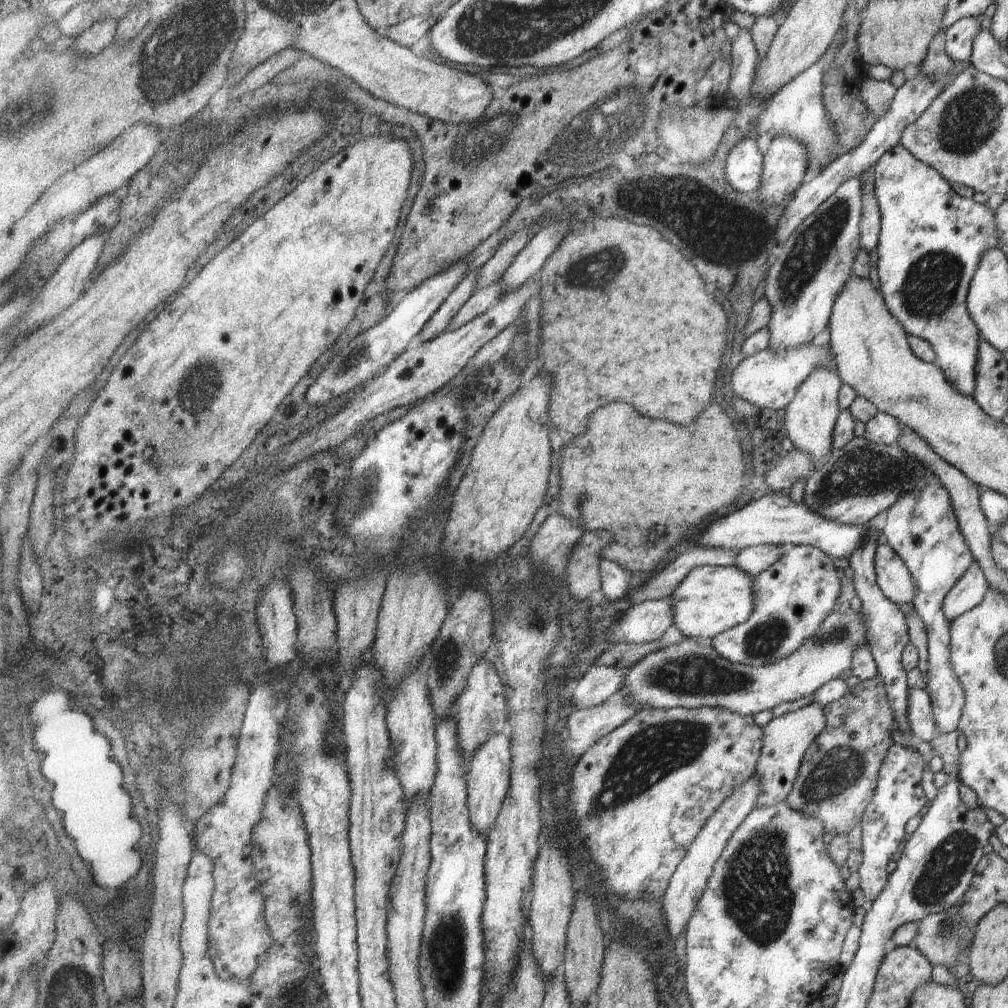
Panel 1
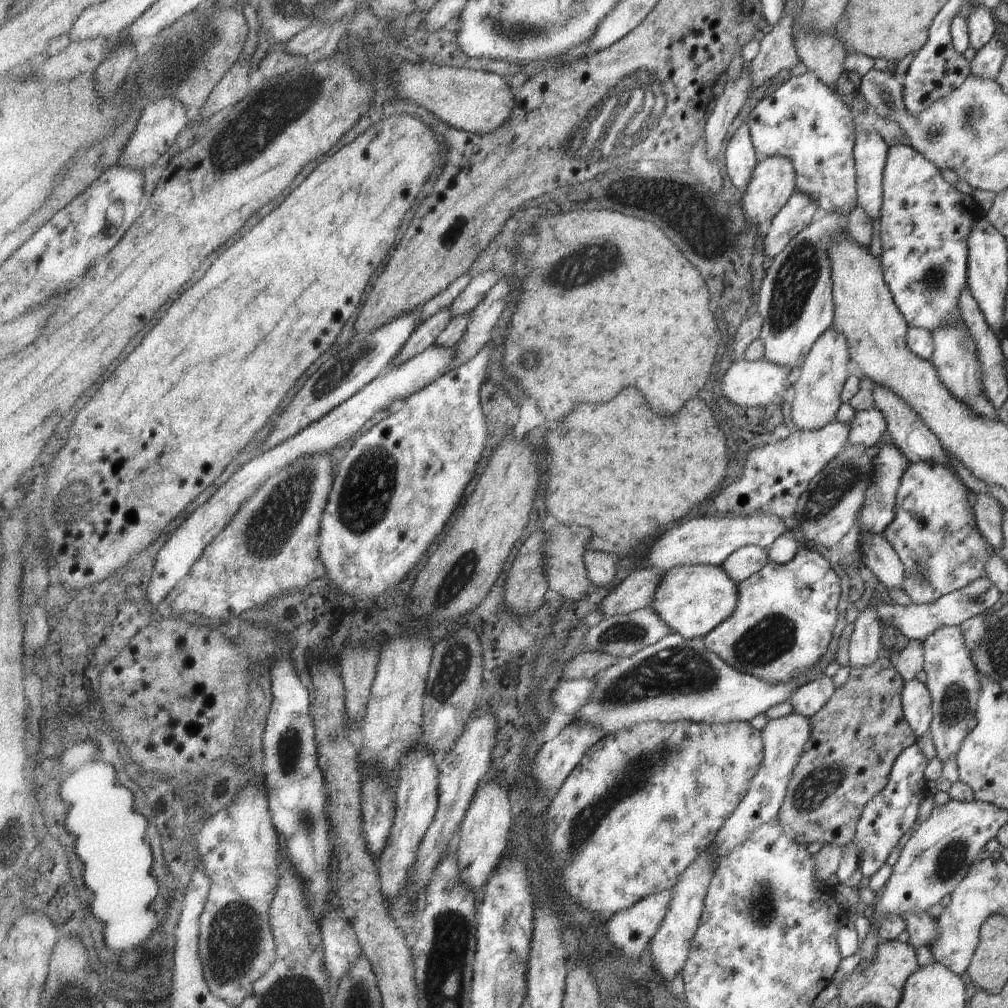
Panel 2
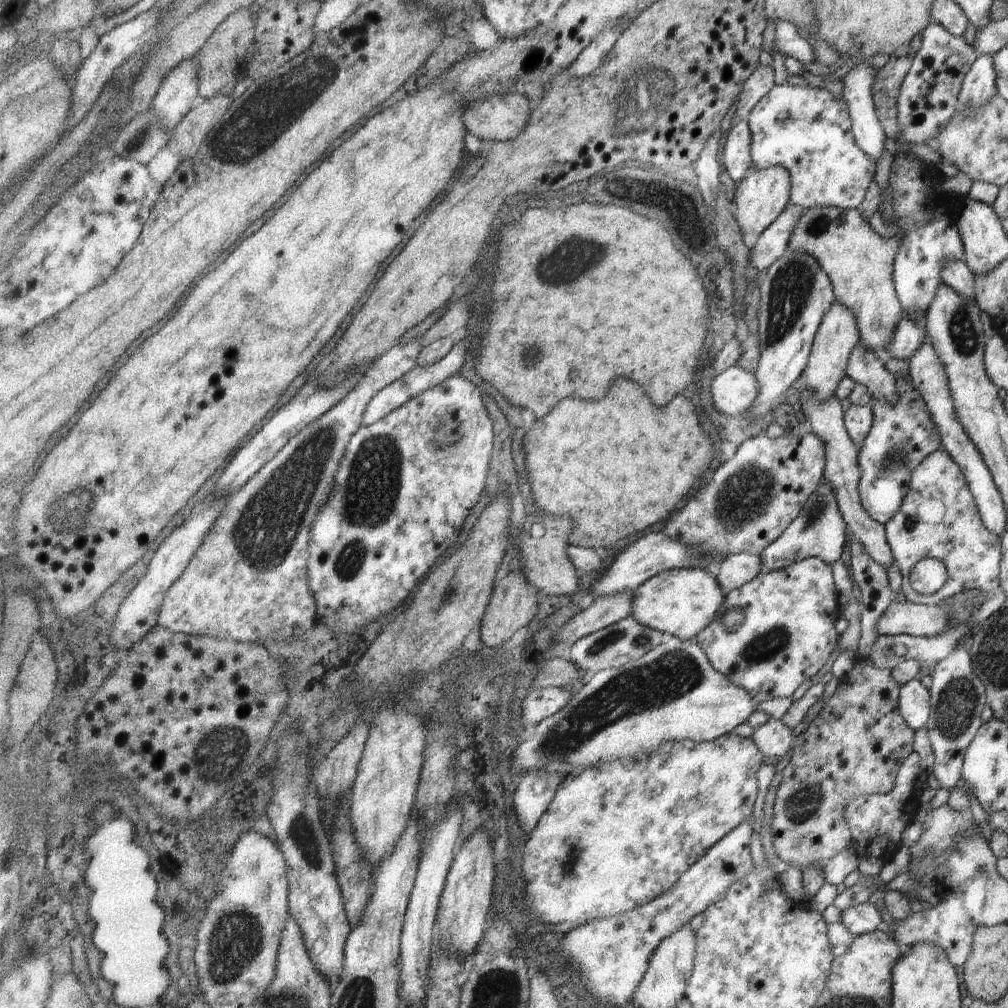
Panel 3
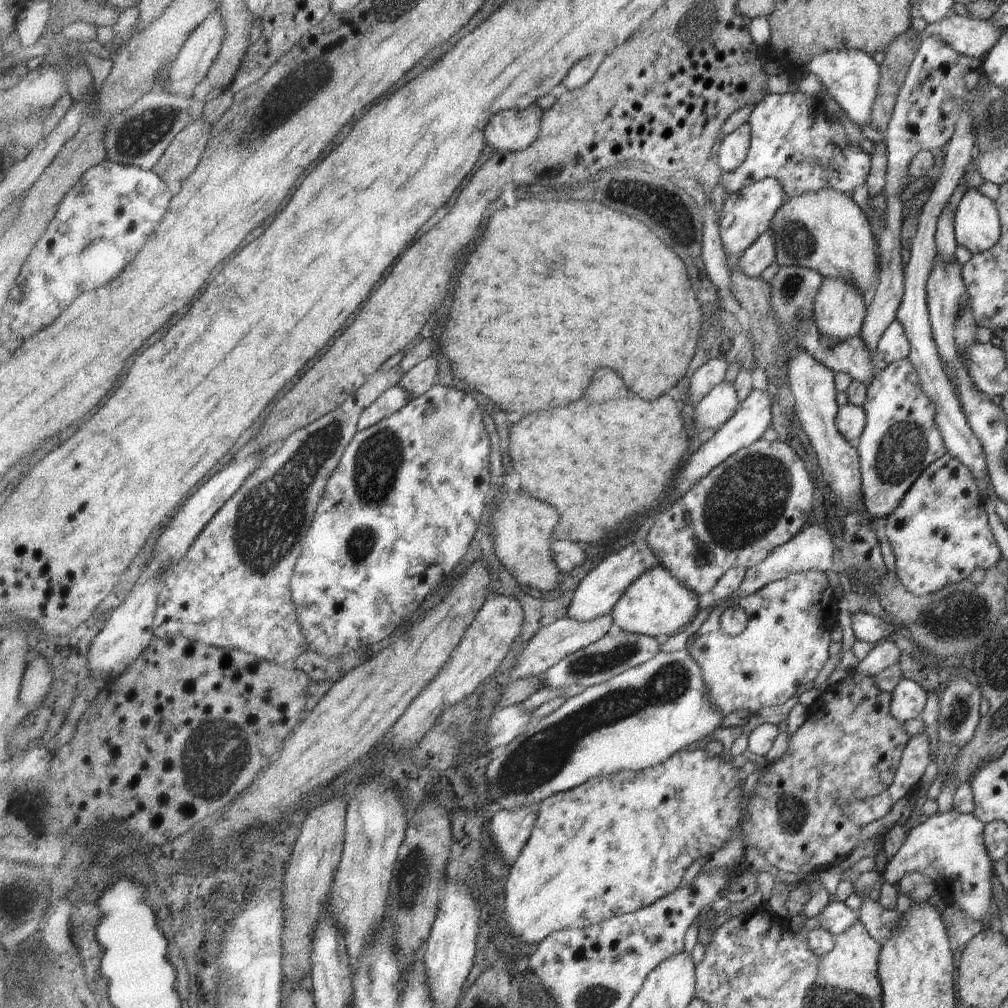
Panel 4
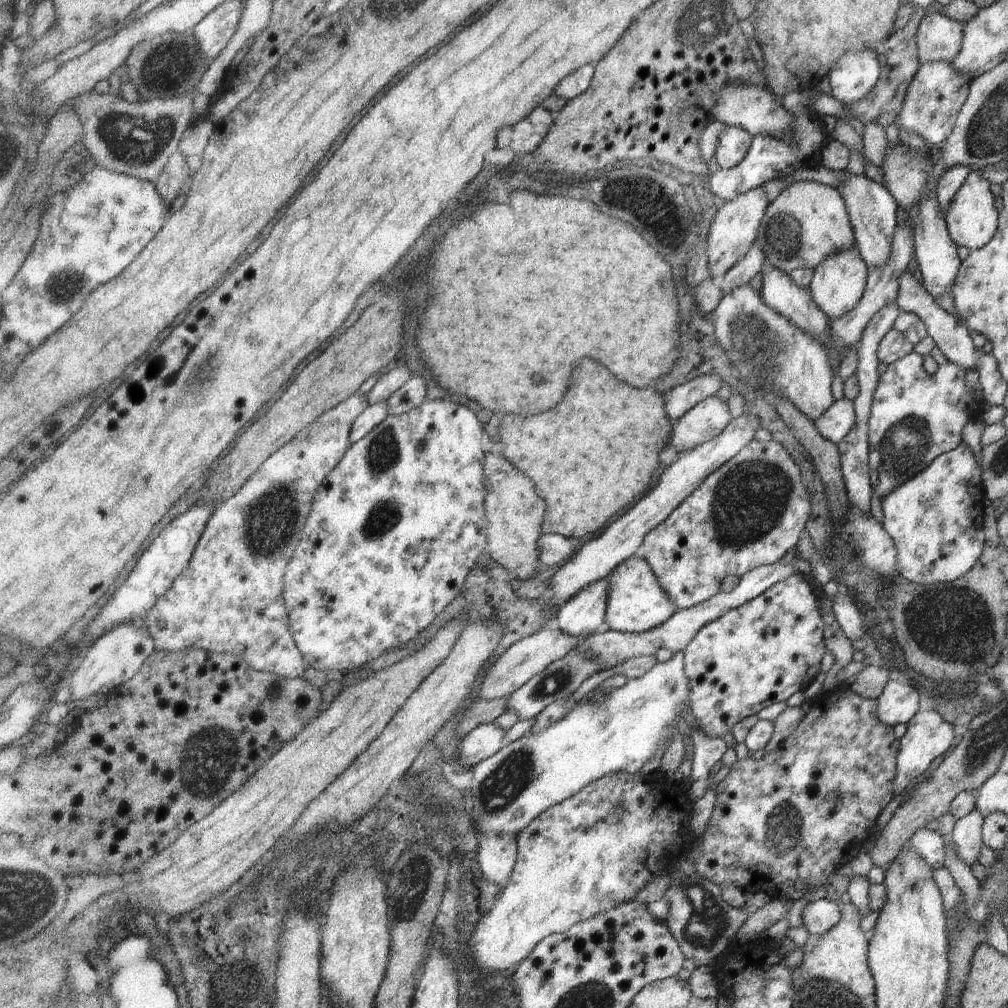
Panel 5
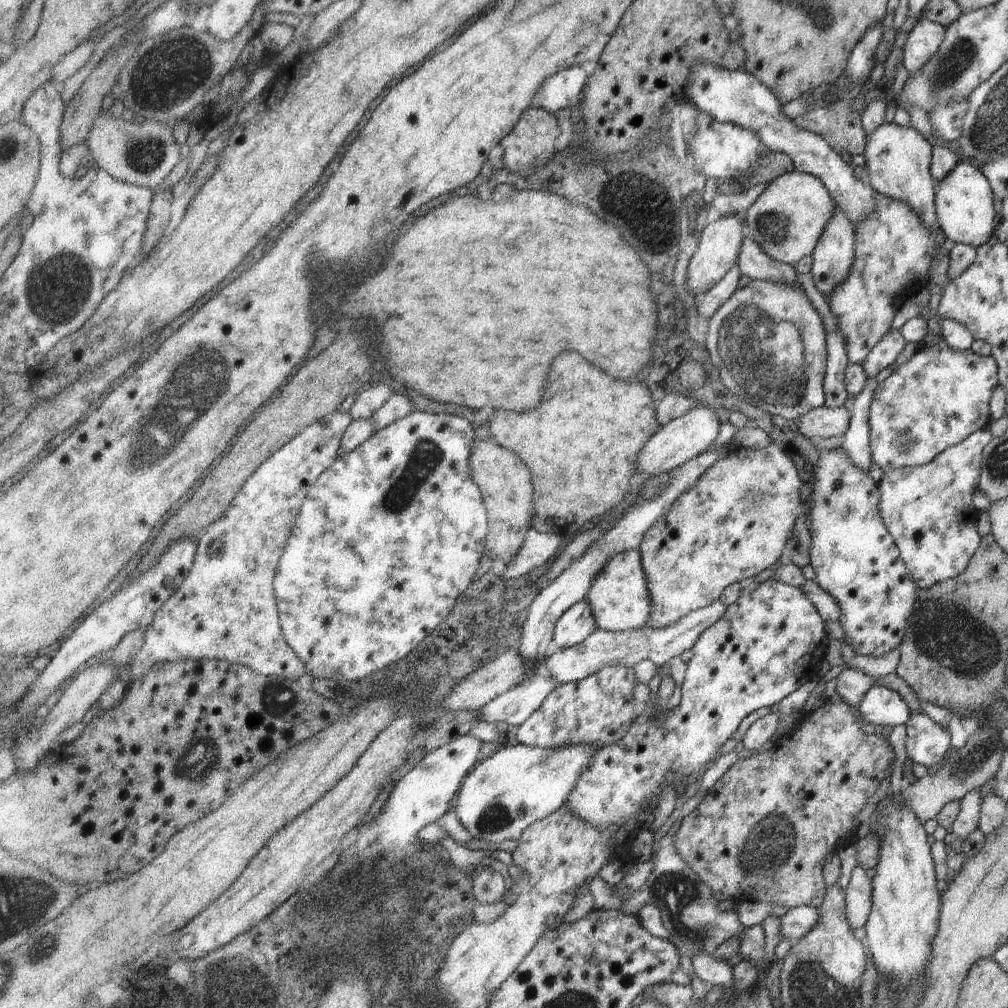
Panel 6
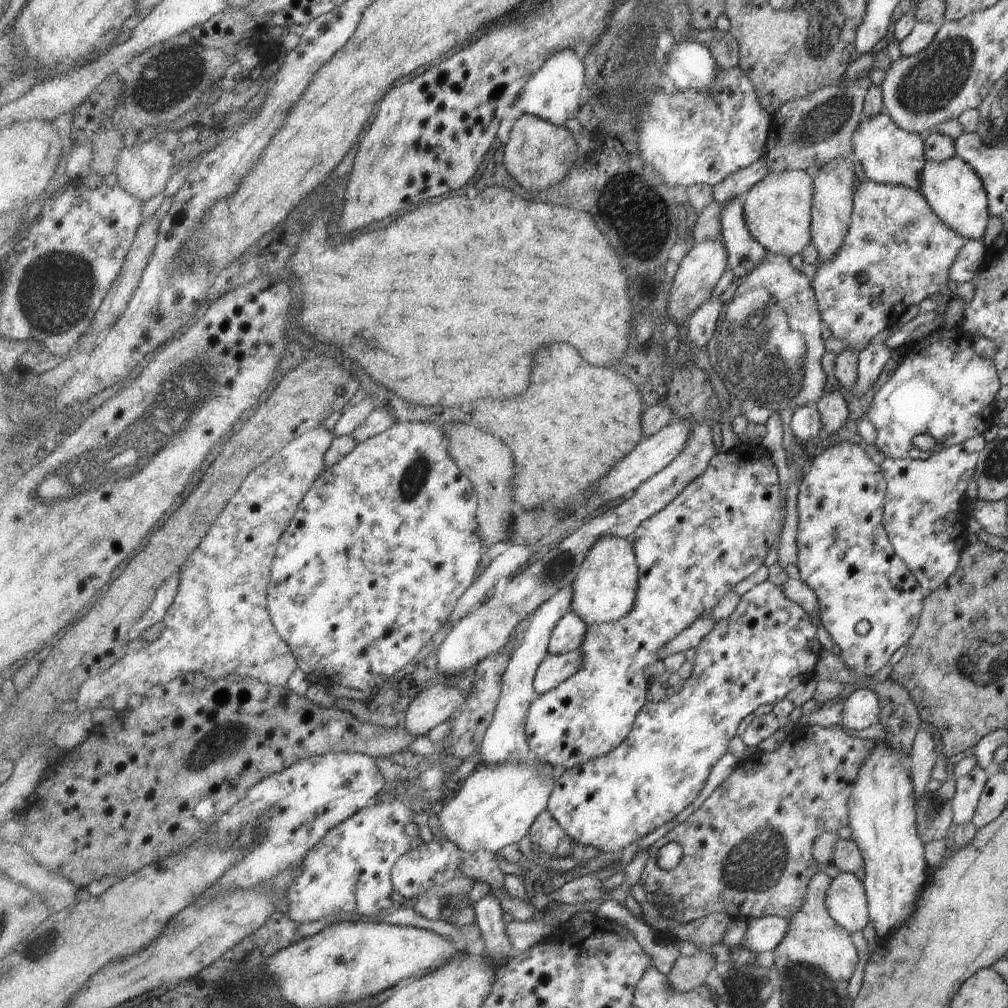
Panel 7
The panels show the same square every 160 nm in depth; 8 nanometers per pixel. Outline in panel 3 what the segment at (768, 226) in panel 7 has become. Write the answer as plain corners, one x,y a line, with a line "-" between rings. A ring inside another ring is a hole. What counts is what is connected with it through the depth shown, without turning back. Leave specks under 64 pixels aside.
813,207
805,209
795,221
787,241
787,249
807,253
819,262
820,267
832,281
836,302
840,302
854,316
859,343
870,351
879,350
890,341
895,325
904,317
892,281
892,262
897,252
902,232
892,237
880,237
857,209
841,210
835,207

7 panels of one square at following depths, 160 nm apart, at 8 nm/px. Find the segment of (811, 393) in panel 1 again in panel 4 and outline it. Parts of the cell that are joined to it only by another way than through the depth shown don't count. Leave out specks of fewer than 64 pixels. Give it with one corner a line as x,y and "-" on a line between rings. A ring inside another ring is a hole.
824,278
813,304
814,324
819,336
829,338
833,344
841,344
841,341
857,336
865,318
863,301
863,295
857,292
857,288
853,290
851,284

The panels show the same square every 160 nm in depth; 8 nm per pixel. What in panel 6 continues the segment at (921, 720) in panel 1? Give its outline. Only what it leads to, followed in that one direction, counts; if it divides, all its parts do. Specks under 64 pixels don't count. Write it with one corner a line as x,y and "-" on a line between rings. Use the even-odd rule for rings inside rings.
871,686
856,708
864,723
879,726
905,725
911,716
911,711
899,694
884,686

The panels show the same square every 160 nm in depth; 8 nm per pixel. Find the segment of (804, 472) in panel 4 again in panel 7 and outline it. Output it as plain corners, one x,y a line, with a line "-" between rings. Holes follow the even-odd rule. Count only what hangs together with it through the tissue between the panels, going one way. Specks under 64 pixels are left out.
748,443
737,444
728,452
724,454
718,454
711,460
709,468
705,470
704,474
701,474
699,478
693,480
665,508
662,512
655,514
652,518
645,520
644,524
639,526
639,529
635,533
635,542
633,543
636,549
637,563
640,569
640,588
637,592
637,600
633,612
627,618
620,619
617,622
609,622
607,624
589,625
589,632
585,638
584,644
581,646
583,652
585,652
584,663
581,664
580,671
575,676
571,676
561,686
557,686
553,691
541,694
533,706
530,708
528,716
528,724
526,725
525,736
528,738
529,748
543,762
549,762
553,766
557,766
562,770
574,768
587,762
587,760
594,760
601,758
601,756
608,756
609,752
613,752
628,740
629,734
632,732
633,726
636,724
637,716
648,704
649,701
649,688
652,684
648,681
648,669
653,664
660,660
661,648
665,647
665,644
669,643
669,640
673,640
675,636
679,636
681,632
685,631
685,628
689,628
695,620
698,620
703,612
713,611
717,604
724,599
725,596
729,595
729,592
746,578
749,578
751,574
755,574
756,570
759,570
763,566
767,551
775,542
777,542
777,534
781,530
781,520
785,516
785,510
783,510
783,496
779,492
779,486
777,486
777,468
773,464
773,458
769,456
769,452
762,445
751,446

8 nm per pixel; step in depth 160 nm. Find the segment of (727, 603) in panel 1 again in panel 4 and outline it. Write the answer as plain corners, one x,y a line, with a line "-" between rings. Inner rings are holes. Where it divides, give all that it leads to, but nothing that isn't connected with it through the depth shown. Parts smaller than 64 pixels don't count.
659,566
645,573
619,600
612,611
614,622
626,632
651,637
667,634
673,636
684,631
699,613
705,600
693,588
673,576
669,568

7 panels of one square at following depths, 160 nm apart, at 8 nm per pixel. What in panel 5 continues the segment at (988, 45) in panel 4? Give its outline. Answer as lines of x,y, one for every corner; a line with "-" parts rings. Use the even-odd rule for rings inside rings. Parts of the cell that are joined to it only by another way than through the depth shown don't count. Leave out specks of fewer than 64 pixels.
924,13
915,34
918,64
941,60
950,62
957,56
963,40
963,23
940,13

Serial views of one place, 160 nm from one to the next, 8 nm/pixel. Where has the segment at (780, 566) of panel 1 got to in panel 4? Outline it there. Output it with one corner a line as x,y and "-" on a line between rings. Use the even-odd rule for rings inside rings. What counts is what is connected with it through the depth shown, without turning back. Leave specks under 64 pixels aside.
813,570
789,574
781,580
767,584
751,596
730,597
715,606
706,621
692,636
693,645
688,648
704,669
705,680
709,684
709,694
713,704
727,716
731,712
746,710
753,713
763,708
782,705
793,697
797,690
812,683
819,670
827,660
827,646
829,646
829,632
835,626
837,604
831,602
831,588
825,572
-
737,606
748,616
747,628
738,636
728,636
721,632
721,612
727,608

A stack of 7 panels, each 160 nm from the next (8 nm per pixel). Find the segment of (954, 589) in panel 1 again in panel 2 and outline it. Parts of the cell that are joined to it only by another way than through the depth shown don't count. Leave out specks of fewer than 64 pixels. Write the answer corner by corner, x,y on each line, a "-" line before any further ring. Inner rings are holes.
977,579
962,589
940,596
932,603
910,603
903,606
883,602
883,604
879,604
876,607
876,615
878,620
882,621
887,627
894,628
896,631
898,630
899,633
908,639
917,639
921,642
935,629
942,626
958,626
969,617
981,615
987,612
987,610
993,609
1001,601
1001,594
999,594
993,583

